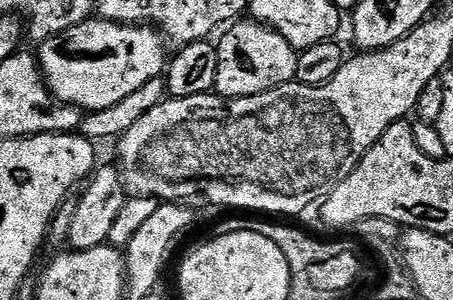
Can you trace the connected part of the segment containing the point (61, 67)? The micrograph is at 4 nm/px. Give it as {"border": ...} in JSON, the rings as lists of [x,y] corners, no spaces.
{"border":[[[90,17],[40,44],[35,54],[53,98],[92,113],[111,109],[111,105],[119,105],[123,97],[135,93],[147,81],[162,78],[167,67],[165,47],[161,32],[148,25]]]}

